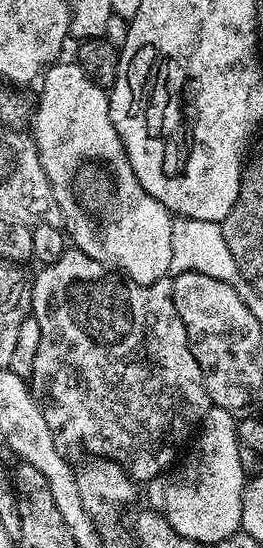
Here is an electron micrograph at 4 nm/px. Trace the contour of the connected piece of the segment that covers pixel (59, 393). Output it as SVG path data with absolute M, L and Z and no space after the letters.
M73 246L67 247L64 258L60 258L60 262L52 262L37 270L39 271L38 276L36 272L32 280L34 289L32 290L30 307L32 317L40 324L40 344L36 352L32 380L35 385L38 383L42 387L41 399L46 404L47 402L54 404L48 408L48 417L50 427L57 435L58 444L67 453L74 452L77 448L83 448L84 451L91 452L89 454L91 457L115 460L120 467L130 473L135 481L149 482L154 480L175 463L174 455L177 454L178 447L186 439L189 441L195 435L207 410L212 407L210 395L204 386L200 366L193 354L190 353L190 343L188 342L188 334L184 330L184 322L181 321L180 314L176 310L173 283L169 279L163 278L154 284L137 284L135 280L123 276L121 272L111 270L107 265L88 258L88 254L84 254L79 248Z

